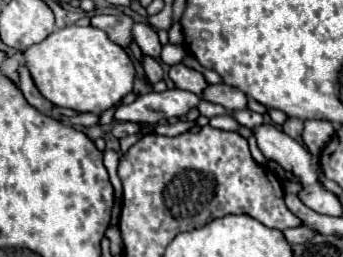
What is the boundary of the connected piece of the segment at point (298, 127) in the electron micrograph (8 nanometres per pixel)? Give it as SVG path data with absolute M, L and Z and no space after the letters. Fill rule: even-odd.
M291 117L291 119L287 119L287 121L283 123L283 131L285 131L289 137L299 139L299 137L301 137L301 133L303 133L303 121L301 121L301 119Z

